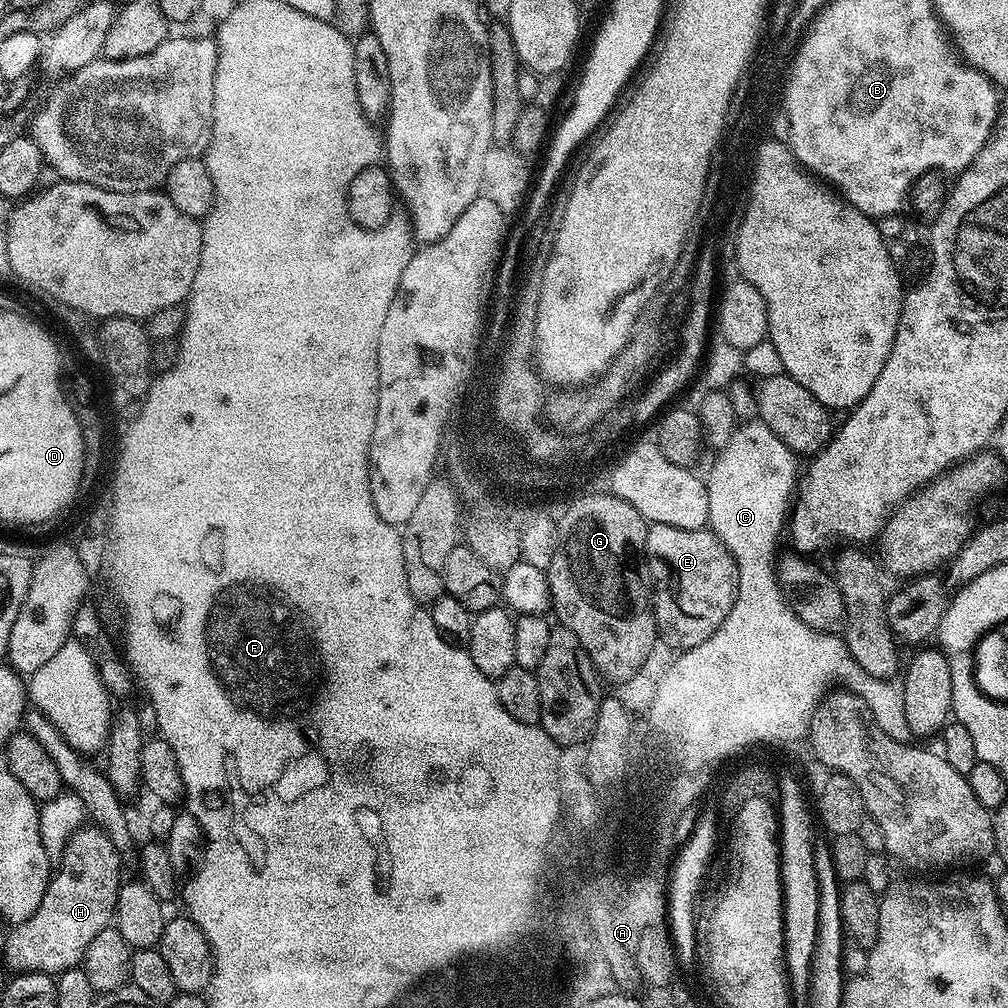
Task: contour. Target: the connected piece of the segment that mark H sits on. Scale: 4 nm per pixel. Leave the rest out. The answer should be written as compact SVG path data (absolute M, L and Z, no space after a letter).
M81 826L63 850L58 860L58 867L52 873L52 879L46 886L46 894L42 894L42 902L38 902L38 910L26 918L26 922L15 925L11 929L8 941L4 944L4 960L13 969L13 973L46 972L59 974L71 968L81 967L86 950L104 928L113 923L116 914L116 899L122 883L122 867L114 846L106 834L95 826Z

